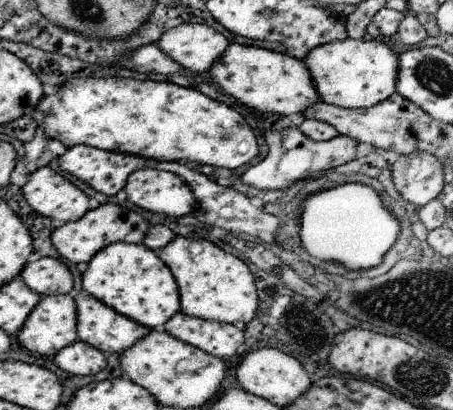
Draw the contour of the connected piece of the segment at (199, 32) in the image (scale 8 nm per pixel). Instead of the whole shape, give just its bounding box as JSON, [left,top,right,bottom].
[156,22,230,74]

